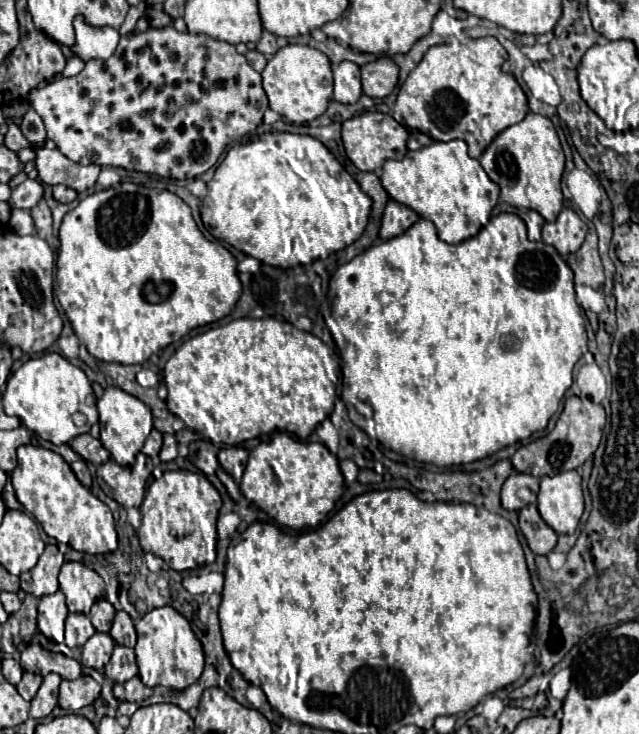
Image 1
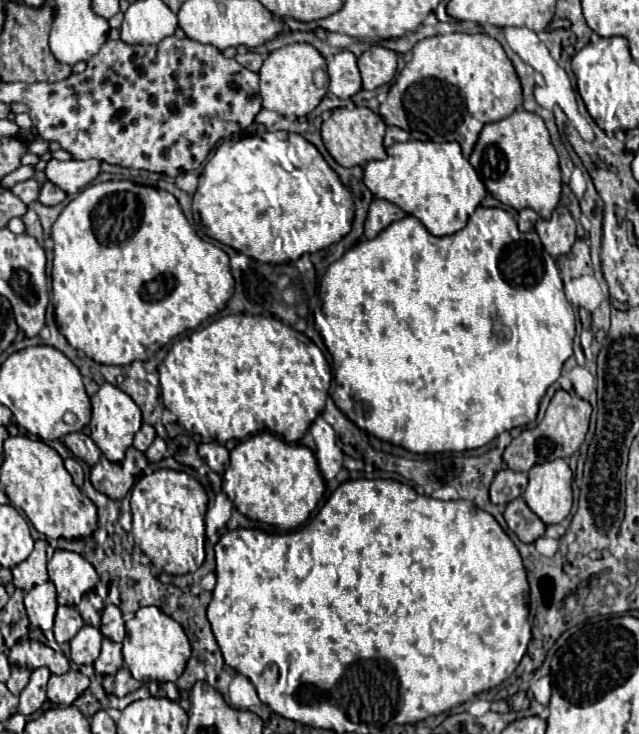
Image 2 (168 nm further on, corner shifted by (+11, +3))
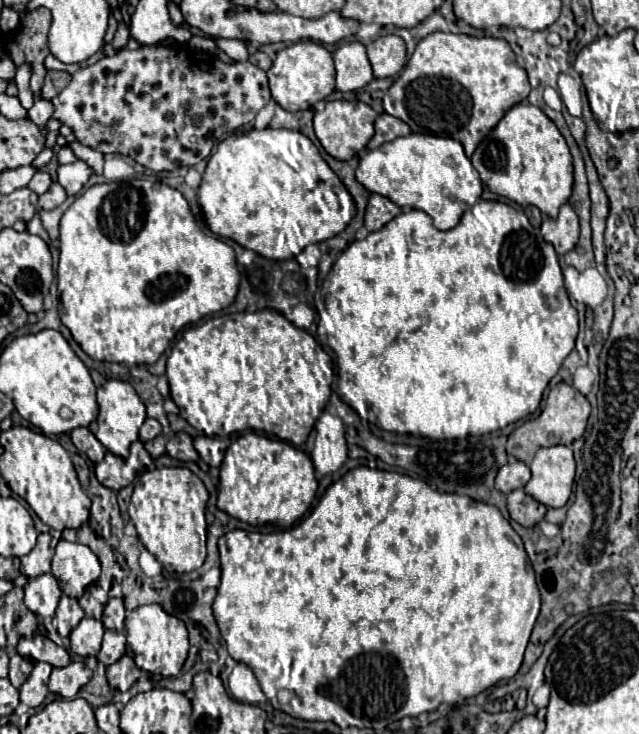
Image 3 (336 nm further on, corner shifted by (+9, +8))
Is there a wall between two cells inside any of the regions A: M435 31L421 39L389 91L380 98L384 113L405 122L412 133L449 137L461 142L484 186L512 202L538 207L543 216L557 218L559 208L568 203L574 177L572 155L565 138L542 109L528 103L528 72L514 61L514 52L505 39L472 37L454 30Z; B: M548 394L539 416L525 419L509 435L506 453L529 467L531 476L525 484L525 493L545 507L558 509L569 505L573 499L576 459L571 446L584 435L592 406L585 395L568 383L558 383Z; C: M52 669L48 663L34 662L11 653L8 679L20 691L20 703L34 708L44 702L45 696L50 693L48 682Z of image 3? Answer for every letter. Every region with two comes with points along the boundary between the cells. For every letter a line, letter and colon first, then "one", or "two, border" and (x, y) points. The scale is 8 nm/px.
A: two, border (526, 101), (513, 104), (502, 115), (476, 145), (470, 158)
B: two, border (570, 447), (565, 444), (542, 447), (534, 455), (528, 466)
C: two, border (34, 662), (32, 669), (20, 685), (20, 688)

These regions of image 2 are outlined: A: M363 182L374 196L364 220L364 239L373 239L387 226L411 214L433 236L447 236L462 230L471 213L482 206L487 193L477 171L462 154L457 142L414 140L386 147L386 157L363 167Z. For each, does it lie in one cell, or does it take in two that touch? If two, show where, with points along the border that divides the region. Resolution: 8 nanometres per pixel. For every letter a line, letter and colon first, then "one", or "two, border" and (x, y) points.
A: two, border (374, 197), (381, 197), (394, 203), (405, 213)

